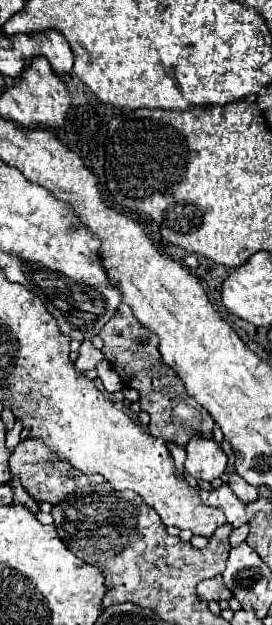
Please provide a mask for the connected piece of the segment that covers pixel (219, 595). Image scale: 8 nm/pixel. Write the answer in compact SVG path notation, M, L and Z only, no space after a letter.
M214 577L210 581L202 581L198 585L198 593L200 593L202 599L206 599L206 601L210 601L210 599L220 601L220 599L230 599L232 597L232 593L222 587L222 581L216 581L216 579L220 579L220 577Z

